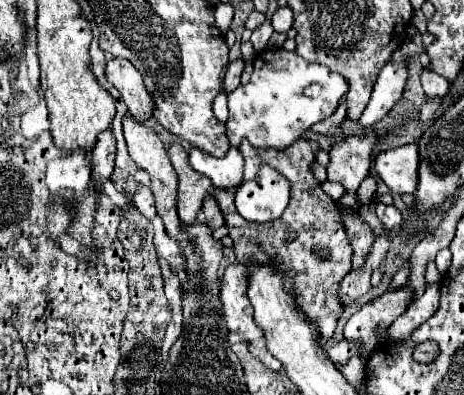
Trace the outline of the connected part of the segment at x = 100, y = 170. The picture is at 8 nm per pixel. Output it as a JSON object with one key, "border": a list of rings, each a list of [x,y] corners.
{"border":[[[107,129],[97,137],[97,143],[93,147],[93,185],[99,185],[99,177],[109,179],[115,165],[115,137],[113,131]]]}

